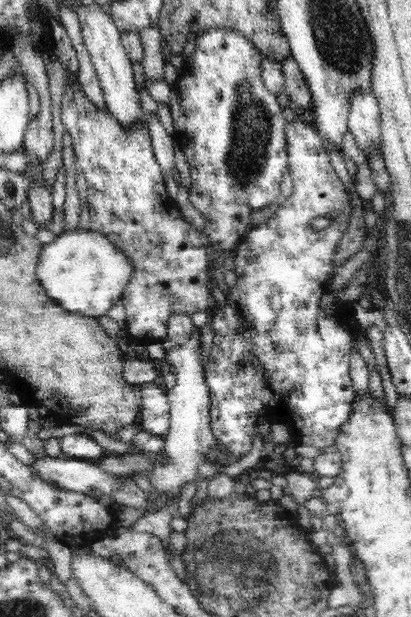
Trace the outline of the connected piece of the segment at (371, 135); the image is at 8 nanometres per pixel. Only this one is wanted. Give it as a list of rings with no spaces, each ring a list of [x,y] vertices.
[[[355,88],[349,96],[348,130],[364,153],[371,144],[380,144],[379,118],[379,107],[372,89]]]

